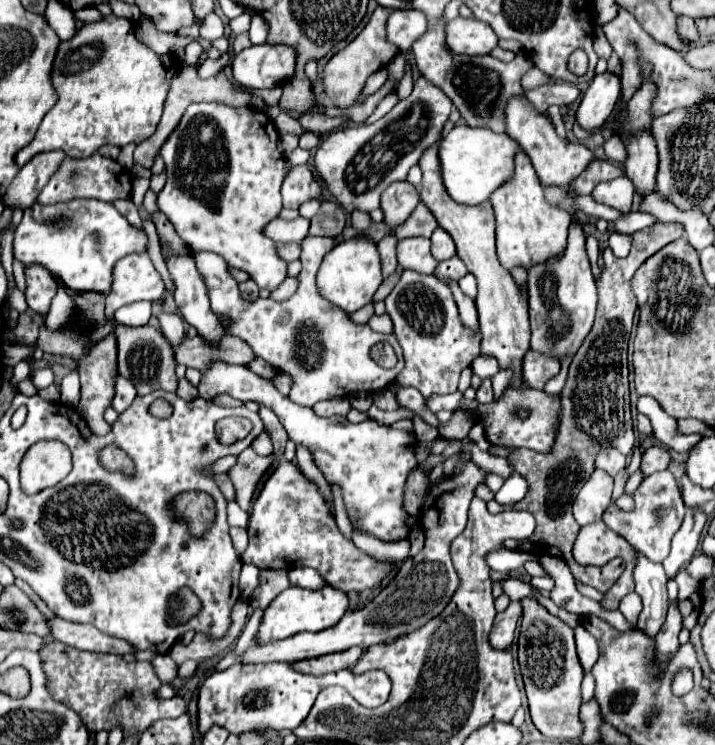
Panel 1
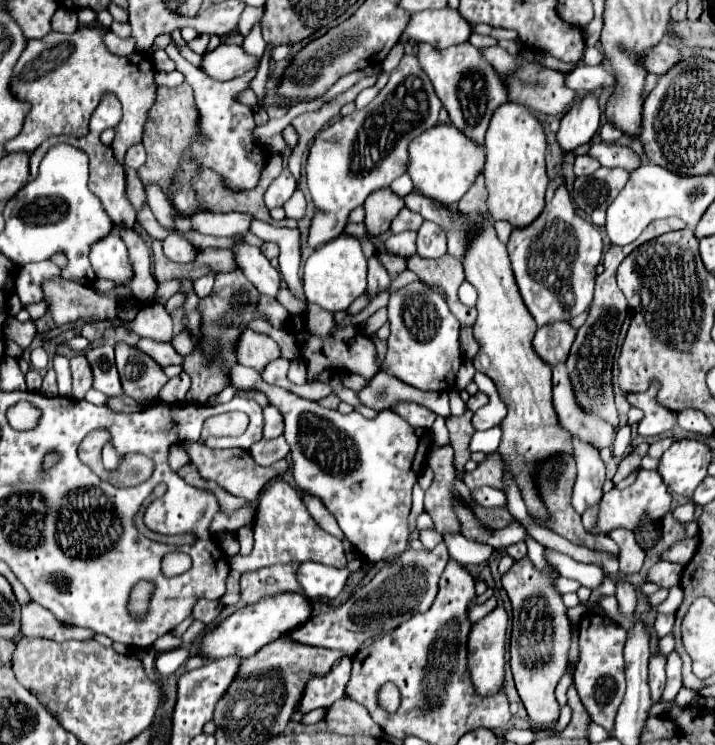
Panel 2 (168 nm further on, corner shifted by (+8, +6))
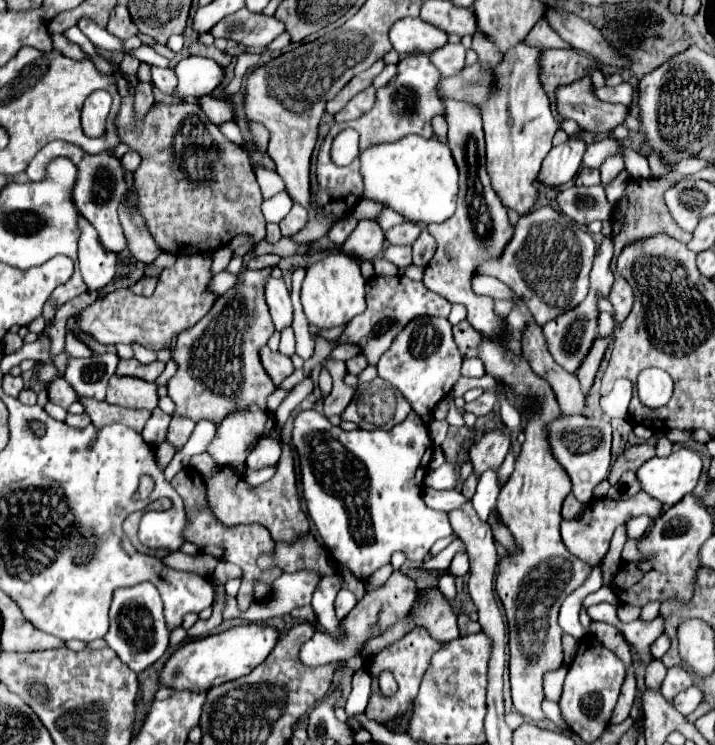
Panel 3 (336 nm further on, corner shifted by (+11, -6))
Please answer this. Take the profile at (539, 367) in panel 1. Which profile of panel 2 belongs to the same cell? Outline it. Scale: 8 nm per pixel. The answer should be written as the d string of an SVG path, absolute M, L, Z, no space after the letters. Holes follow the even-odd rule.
M555 320L555 324L545 324L537 330L533 338L535 352L551 366L557 362L565 362L571 350L571 344L577 336L577 328L571 326L569 320ZM557 348L559 348L559 360L557 360Z

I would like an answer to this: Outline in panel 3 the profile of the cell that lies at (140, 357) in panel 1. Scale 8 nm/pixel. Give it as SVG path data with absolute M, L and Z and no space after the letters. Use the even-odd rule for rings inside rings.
M114 374L108 384L106 402L118 404L124 408L154 410L158 406L158 386L134 376Z

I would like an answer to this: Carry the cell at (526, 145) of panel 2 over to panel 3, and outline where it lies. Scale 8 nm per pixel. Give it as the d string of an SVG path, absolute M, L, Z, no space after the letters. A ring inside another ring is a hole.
M516 44L494 68L494 92L482 108L486 132L486 170L496 196L504 208L526 216L538 200L538 172L544 156L552 148L552 136L560 128L552 116L550 100L538 80L536 56L540 50Z

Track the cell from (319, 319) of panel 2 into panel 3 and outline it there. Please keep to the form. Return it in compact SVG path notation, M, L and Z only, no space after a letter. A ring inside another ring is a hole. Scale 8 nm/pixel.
M328 358L328 360L326 360L326 366L328 366L330 362L336 362L336 364L334 364L334 366L336 366L336 378L334 378L334 388L332 388L330 396L324 400L324 414L326 414L326 416L344 412L344 408L350 404L350 400L352 400L352 396L354 396L354 392L356 392L356 386L346 386L346 384L342 382L342 378L340 378L340 376L344 376L344 362Z

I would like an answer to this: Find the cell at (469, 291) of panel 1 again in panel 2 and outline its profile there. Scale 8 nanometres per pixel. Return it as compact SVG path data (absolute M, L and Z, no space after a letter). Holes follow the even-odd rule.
M467 280L459 286L459 300L465 306L475 306L475 302L477 302L477 292L475 292L475 288Z

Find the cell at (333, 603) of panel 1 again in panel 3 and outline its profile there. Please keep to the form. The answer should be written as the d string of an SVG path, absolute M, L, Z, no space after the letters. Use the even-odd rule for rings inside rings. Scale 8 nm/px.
M242 624L228 628L220 634L210 634L198 640L190 640L182 644L166 662L166 666L160 672L160 680L164 686L182 690L208 690L214 686L220 686L228 680L236 680L240 676L246 676L252 672L258 664L266 660L266 656L272 652L280 638L280 632L264 626L264 624Z

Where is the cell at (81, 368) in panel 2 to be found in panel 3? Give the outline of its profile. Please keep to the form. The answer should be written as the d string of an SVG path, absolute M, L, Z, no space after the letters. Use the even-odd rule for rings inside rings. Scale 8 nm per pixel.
M56 378L48 388L48 396L50 396L52 404L58 404L62 408L68 408L72 402L78 400L76 390L68 384L66 378Z

